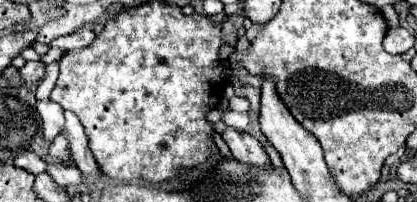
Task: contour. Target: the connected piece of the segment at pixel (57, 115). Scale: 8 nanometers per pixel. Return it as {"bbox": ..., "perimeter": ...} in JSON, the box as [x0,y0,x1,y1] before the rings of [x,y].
{"bbox":[38,100,64,140],"perimeter":[[[40,100],[38,102],[38,114],[42,116],[42,128],[44,128],[44,136],[48,140],[54,140],[64,124],[64,110],[54,104],[52,100]]]}

